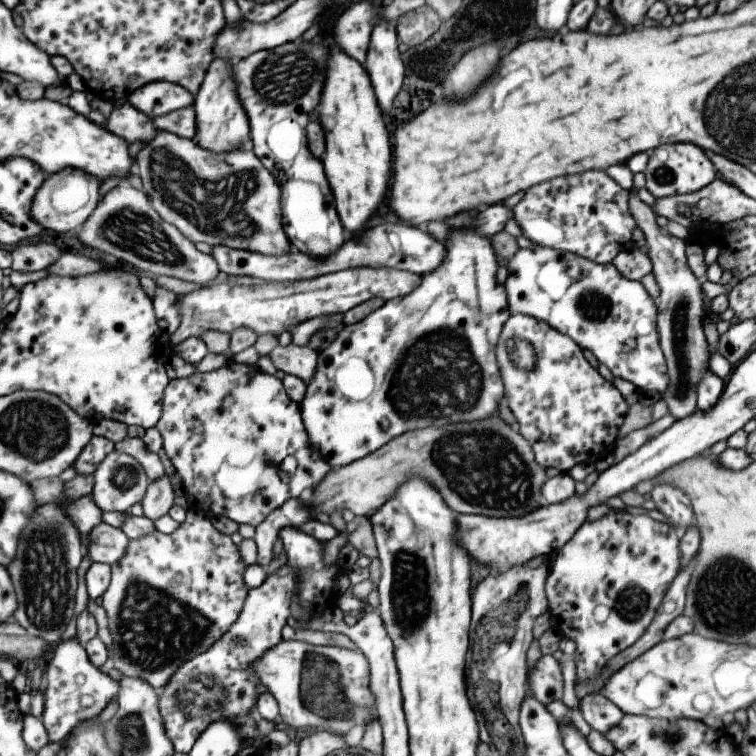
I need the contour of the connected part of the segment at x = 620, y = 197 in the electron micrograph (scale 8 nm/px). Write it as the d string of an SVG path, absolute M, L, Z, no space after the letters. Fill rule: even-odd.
M589 170L531 186L513 206L512 219L534 245L606 264L619 252L632 248L631 232L637 226L628 210L629 196L603 170Z

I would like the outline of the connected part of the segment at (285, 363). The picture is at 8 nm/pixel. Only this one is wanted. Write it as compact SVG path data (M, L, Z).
M290 343L284 348L277 345L268 356L276 370L295 376L305 384L315 374L318 352L305 345Z

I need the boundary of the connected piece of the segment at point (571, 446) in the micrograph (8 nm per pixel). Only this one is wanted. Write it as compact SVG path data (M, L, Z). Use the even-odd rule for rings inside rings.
M520 313L508 317L498 340L495 354L497 354L497 365L505 386L505 400L511 414L515 417L515 426L517 426L515 430L529 444L535 463L543 469L555 468L561 474L568 473L570 468L577 464L593 465L611 460L627 406L617 388L601 378L598 372L585 361L579 346L572 342L571 338L550 328L545 322Z

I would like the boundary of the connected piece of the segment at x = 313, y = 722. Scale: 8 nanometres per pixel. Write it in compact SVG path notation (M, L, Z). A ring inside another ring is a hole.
M281 640L252 667L258 682L276 701L281 726L317 728L343 737L353 726L365 726L377 716L375 696L369 691L366 658L337 646ZM375 710L375 715L374 715Z

